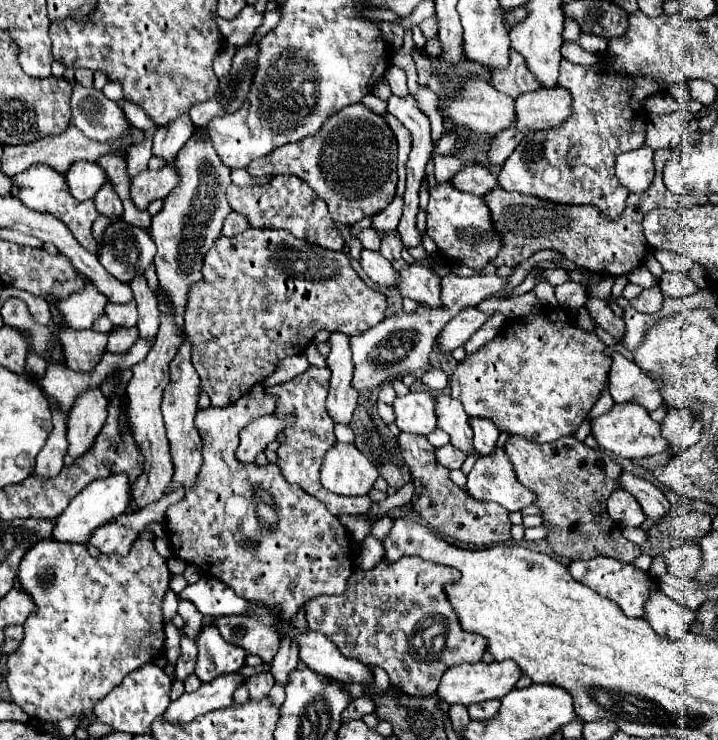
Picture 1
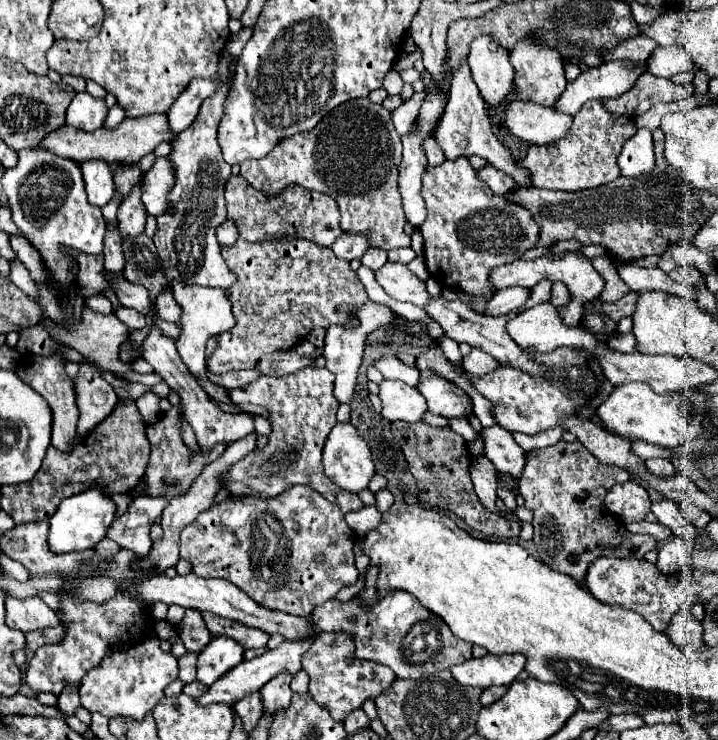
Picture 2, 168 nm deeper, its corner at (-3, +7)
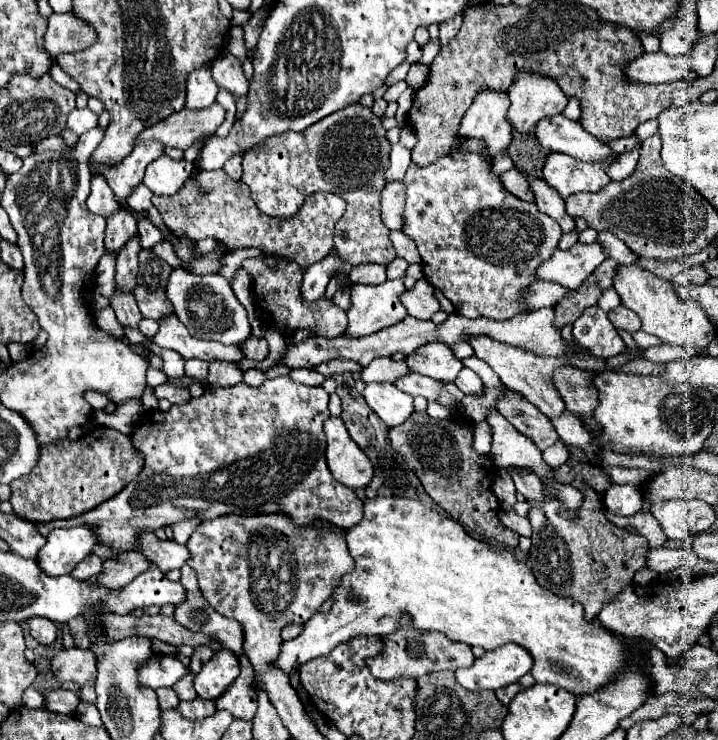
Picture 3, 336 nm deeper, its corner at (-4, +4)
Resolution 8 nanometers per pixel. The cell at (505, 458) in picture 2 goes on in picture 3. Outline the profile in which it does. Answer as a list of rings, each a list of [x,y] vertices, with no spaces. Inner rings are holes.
[[[512,472],[512,480],[516,484],[516,490],[522,492],[526,496],[528,502],[534,502],[534,504],[540,504],[544,500],[544,494],[542,494],[542,482],[536,480],[536,474],[532,472]]]

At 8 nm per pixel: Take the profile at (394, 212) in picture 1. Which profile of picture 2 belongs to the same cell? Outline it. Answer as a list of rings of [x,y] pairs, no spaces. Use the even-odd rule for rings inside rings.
[[[341,235],[335,243],[333,243],[333,253],[339,257],[339,259],[345,259],[345,261],[353,261],[353,259],[359,259],[367,249],[369,249],[369,241],[365,239],[365,235]]]

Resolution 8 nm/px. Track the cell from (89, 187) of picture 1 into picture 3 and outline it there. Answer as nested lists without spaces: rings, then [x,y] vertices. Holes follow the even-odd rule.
[[[94,174],[94,178],[92,178],[92,192],[90,192],[86,204],[92,214],[100,214],[104,218],[108,214],[112,214],[112,210],[116,210],[114,194],[112,194],[108,182],[98,174]]]

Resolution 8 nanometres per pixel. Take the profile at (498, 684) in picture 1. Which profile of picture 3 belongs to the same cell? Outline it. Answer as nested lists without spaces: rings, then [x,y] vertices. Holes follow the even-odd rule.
[[[504,644],[476,658],[470,668],[456,670],[456,680],[468,690],[498,690],[518,682],[530,668],[532,656],[522,646]]]

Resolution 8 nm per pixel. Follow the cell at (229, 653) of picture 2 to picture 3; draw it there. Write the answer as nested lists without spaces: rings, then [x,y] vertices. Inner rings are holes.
[[[222,648],[216,650],[214,656],[196,674],[194,688],[200,698],[216,700],[228,690],[228,686],[236,680],[238,674],[240,674],[240,664],[236,654]]]

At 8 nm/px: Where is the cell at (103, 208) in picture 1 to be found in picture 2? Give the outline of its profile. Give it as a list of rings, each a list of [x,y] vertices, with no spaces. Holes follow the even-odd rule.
[[[107,229],[105,235],[105,271],[107,275],[123,275],[123,249],[121,249],[121,237],[119,237],[119,229]]]

